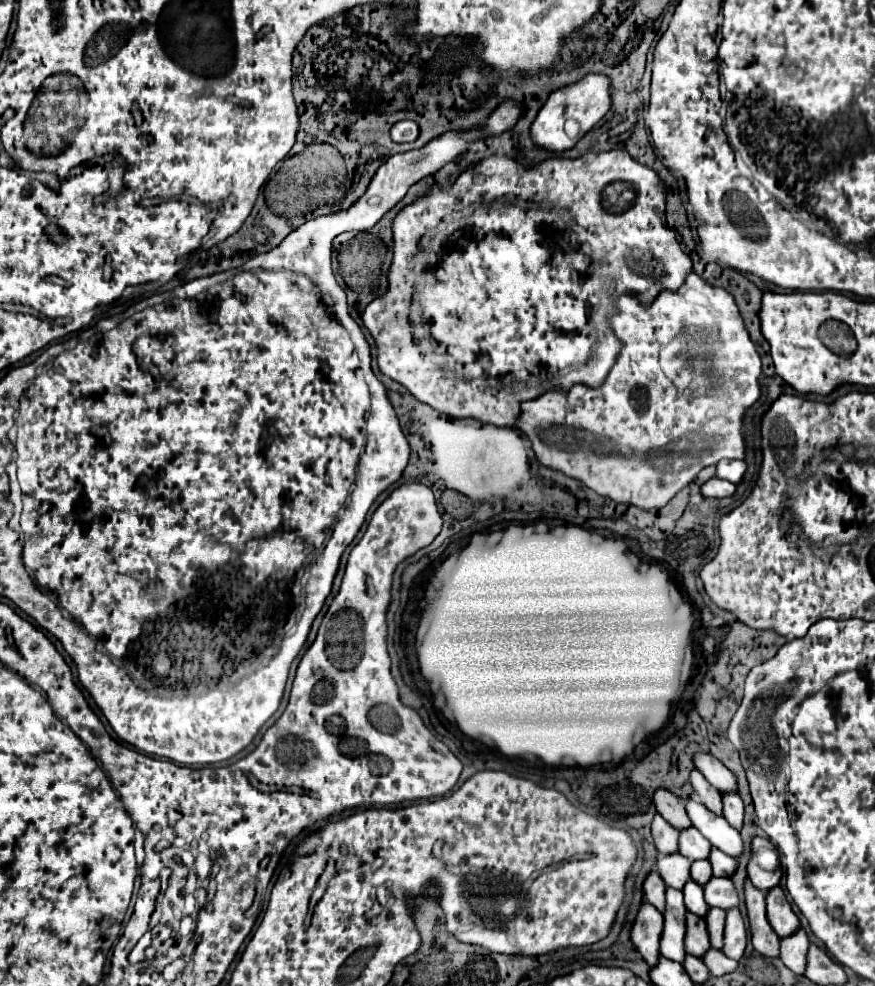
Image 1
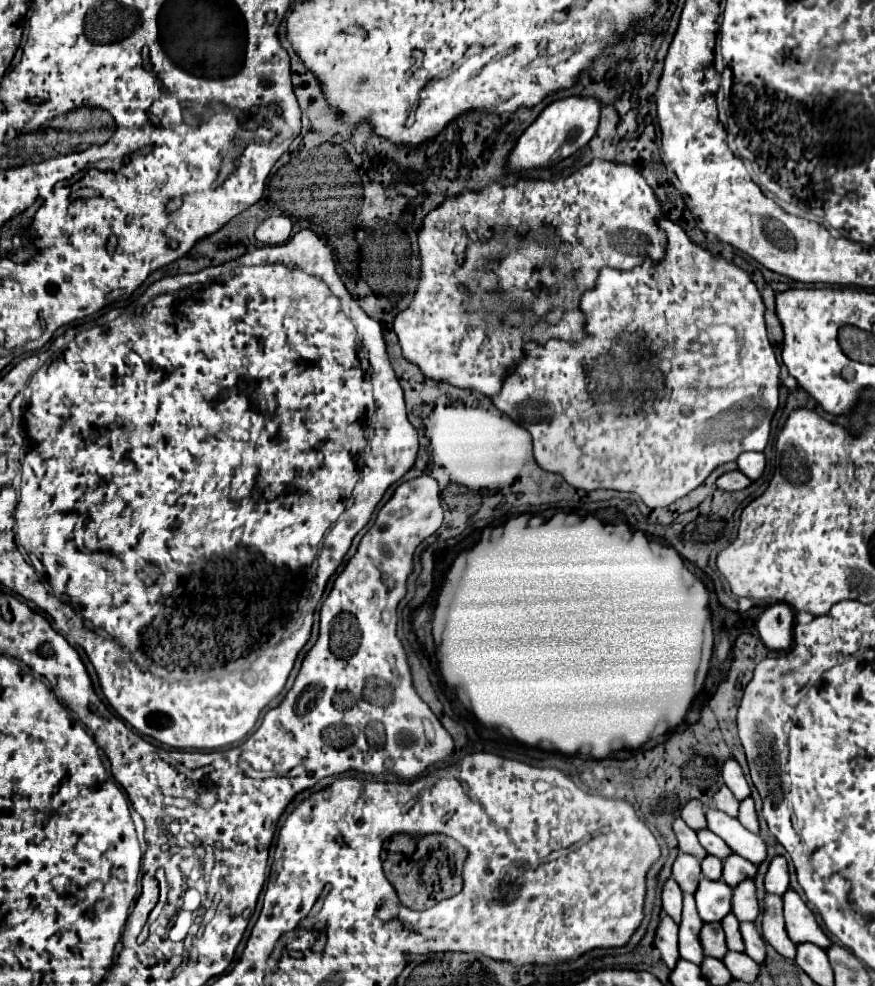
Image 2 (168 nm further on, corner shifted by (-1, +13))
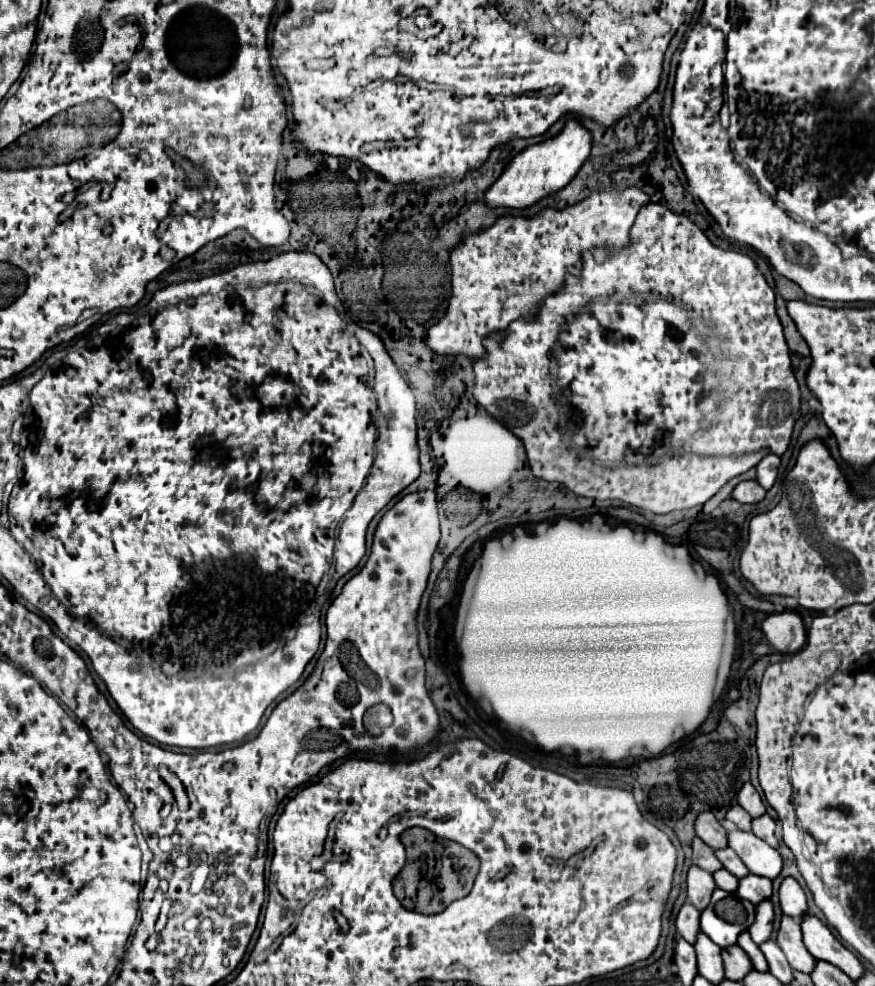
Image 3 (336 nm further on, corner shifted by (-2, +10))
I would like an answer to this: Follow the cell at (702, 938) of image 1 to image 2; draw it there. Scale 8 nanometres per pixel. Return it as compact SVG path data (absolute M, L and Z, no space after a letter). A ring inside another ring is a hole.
M704 923L702 931L700 931L700 943L702 943L704 955L708 955L708 957L720 959L728 951L720 923Z

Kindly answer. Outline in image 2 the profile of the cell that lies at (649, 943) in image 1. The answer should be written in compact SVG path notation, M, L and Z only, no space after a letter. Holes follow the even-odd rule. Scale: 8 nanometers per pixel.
M664 913L662 919L660 919L660 925L658 925L658 929L656 929L656 935L654 935L654 945L656 945L656 949L660 951L662 961L664 961L670 969L674 969L676 961L680 959L678 949L676 949L676 933L678 933L676 921Z

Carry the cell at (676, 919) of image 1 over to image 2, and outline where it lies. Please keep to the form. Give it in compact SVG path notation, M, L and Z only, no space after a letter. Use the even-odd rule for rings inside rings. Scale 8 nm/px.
M684 893L684 907L682 907L682 921L678 931L678 949L680 957L692 963L702 963L704 953L700 947L700 925L702 919L696 913L696 903L690 893Z

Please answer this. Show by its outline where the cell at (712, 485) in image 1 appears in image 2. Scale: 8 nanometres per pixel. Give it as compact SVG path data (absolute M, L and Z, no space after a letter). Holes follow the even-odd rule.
M728 471L716 479L716 487L722 491L740 491L750 485L750 479L740 471Z

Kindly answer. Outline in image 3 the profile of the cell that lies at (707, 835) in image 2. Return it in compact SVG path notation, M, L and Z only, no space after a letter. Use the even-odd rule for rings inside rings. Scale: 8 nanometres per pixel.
M723 848L723 852L715 852L715 856L721 860L721 864L737 878L745 878L749 876L747 866L741 862L741 858L731 850L731 848Z

